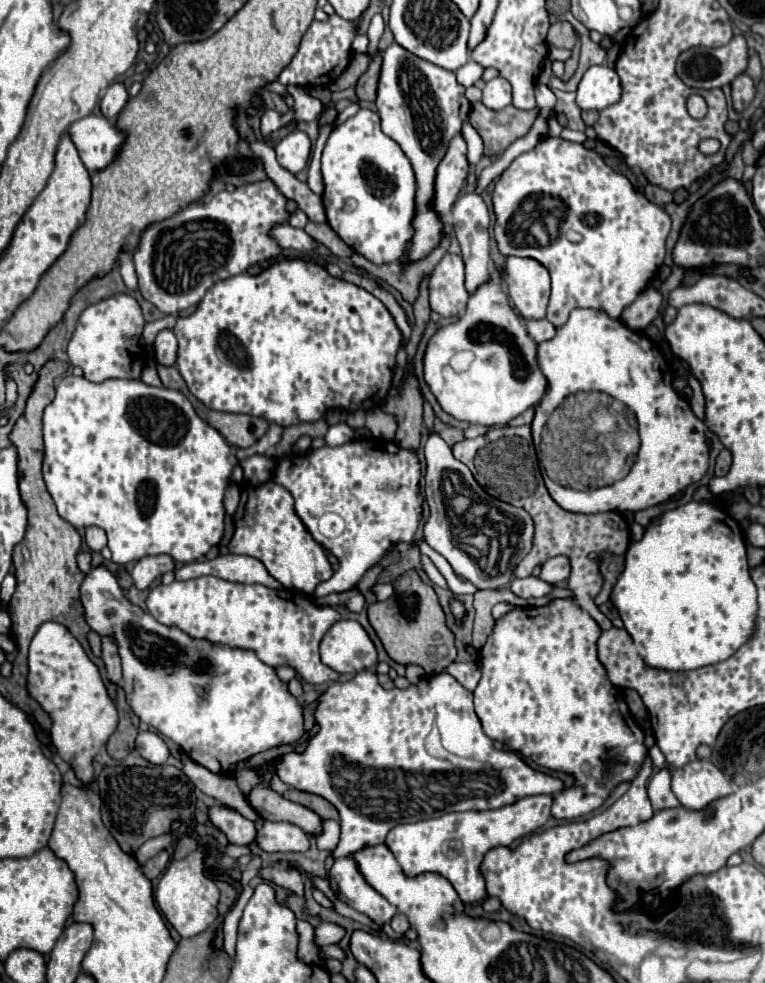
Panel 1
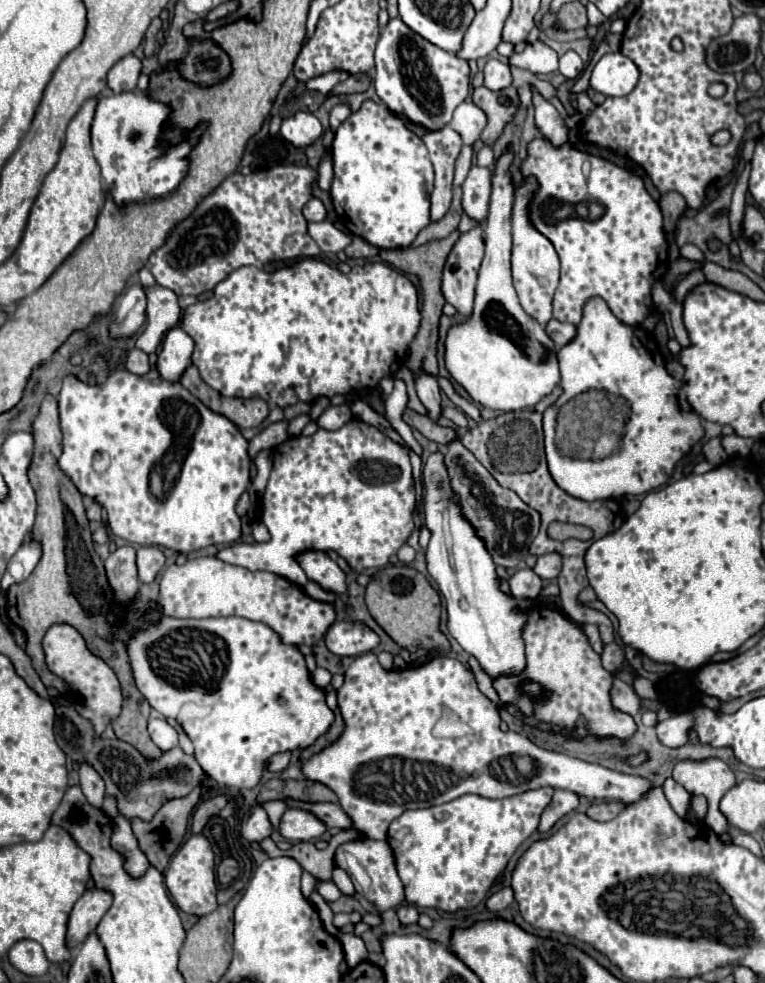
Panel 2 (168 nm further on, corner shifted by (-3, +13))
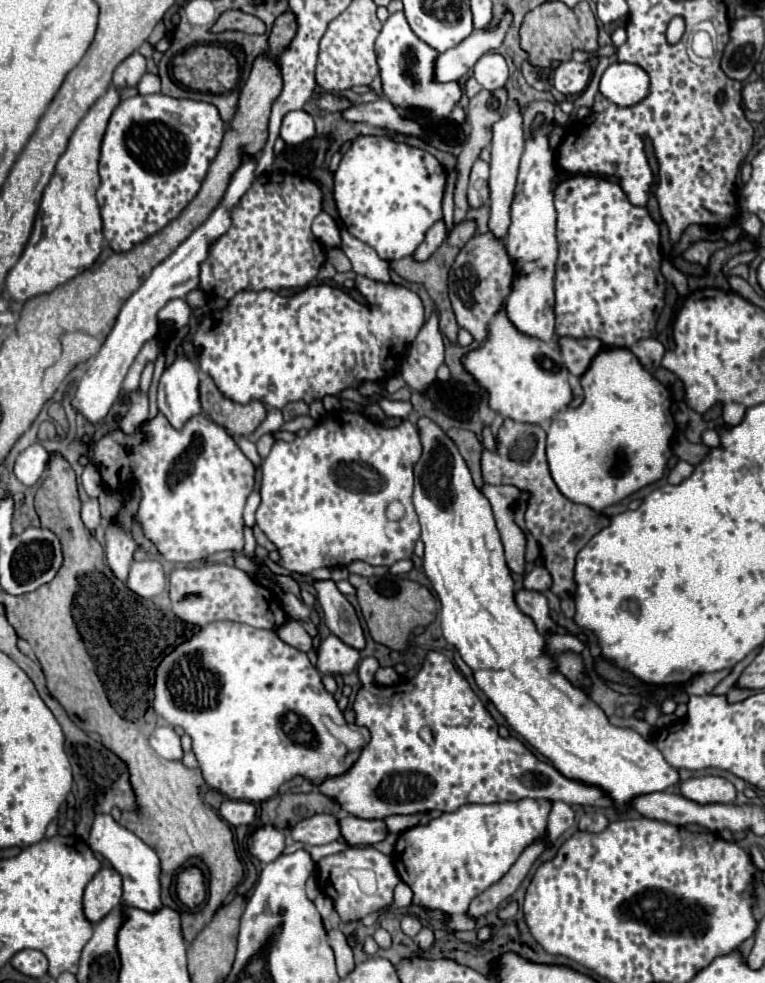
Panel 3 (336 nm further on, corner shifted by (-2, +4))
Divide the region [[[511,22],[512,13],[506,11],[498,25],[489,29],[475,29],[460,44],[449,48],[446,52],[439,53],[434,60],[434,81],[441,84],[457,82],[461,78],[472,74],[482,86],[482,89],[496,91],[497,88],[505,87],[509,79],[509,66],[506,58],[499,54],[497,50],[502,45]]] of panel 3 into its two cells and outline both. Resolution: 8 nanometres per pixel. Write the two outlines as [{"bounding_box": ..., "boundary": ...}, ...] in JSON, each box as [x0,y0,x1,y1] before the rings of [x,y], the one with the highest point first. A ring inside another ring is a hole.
[{"bounding_box":[434,13,512,84],"boundary":[[[512,13],[505,16],[498,25],[489,29],[475,29],[457,46],[439,53],[434,60],[434,81],[441,84],[457,82],[472,74],[473,66],[487,52],[497,51],[508,33]]]},{"bounding_box":[472,51,509,91],"boundary":[[[490,51],[477,60],[473,66],[472,75],[482,86],[482,89],[496,91],[497,88],[507,85],[509,66],[502,54]]]}]

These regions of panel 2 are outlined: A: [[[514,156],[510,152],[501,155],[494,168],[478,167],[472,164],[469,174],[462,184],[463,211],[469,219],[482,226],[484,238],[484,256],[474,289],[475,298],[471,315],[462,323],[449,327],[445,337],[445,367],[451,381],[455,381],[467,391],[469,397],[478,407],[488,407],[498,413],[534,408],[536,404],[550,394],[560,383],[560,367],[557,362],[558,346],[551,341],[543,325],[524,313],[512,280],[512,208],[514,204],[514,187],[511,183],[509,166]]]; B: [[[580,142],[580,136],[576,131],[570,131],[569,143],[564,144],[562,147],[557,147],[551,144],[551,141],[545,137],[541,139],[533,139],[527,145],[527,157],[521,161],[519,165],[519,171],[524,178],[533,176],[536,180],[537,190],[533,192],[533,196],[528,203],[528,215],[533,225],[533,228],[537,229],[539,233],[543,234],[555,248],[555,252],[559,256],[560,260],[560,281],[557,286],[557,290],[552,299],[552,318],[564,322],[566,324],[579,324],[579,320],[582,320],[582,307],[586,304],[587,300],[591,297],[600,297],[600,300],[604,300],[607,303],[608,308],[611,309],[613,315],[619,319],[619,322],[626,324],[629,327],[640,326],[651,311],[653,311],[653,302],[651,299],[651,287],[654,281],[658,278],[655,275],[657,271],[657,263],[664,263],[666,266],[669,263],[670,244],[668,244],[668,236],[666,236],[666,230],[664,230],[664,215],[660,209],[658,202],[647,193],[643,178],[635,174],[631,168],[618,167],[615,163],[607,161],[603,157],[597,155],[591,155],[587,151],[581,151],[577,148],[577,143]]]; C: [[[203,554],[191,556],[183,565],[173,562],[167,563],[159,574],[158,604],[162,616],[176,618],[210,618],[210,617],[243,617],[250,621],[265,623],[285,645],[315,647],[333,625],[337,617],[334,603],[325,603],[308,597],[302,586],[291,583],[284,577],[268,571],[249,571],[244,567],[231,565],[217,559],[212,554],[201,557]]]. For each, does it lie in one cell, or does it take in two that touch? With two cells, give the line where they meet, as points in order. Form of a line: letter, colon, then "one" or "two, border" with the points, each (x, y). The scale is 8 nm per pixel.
A: two, border (493, 169), (491, 171), (488, 211), (481, 225)
B: one
C: one

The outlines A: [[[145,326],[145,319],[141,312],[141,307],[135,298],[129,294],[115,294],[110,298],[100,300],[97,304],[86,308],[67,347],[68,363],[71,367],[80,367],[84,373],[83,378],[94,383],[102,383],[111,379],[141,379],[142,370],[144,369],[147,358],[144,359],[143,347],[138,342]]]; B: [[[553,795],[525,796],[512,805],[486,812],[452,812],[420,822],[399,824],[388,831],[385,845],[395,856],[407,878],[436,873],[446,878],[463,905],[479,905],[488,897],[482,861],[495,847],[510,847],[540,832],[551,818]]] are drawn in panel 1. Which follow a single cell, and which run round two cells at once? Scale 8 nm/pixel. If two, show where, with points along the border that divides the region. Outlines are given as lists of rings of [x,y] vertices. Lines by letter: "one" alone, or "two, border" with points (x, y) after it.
A: one
B: one

